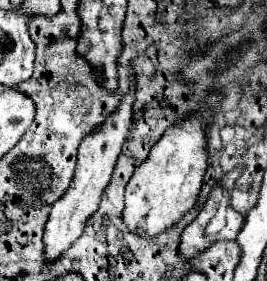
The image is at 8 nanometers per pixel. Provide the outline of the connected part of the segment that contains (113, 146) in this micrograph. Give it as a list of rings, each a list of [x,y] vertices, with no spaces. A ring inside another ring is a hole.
[[[127,93],[123,103],[119,105],[119,109],[115,111],[115,115],[111,115],[107,119],[107,123],[99,129],[95,129],[91,135],[87,135],[87,139],[83,139],[81,147],[79,147],[79,157],[77,157],[77,167],[75,167],[75,175],[71,185],[67,187],[67,191],[63,193],[63,197],[59,197],[49,213],[49,219],[45,223],[45,235],[43,235],[43,243],[45,243],[45,261],[47,263],[55,263],[83,233],[87,219],[97,211],[101,195],[109,183],[109,177],[113,173],[115,161],[123,149],[123,143],[129,135],[129,127],[131,127],[131,103],[133,103],[135,93]]]

